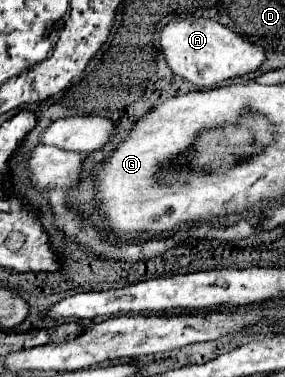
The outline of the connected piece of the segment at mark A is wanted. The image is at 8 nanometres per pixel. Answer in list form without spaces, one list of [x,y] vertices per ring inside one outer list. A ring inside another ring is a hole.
[[[176,16],[174,20],[170,20],[160,32],[160,50],[168,50],[164,52],[164,58],[174,74],[186,78],[188,82],[200,88],[212,88],[230,78],[254,72],[264,62],[262,46],[250,44],[230,28],[210,18],[198,18],[198,16],[188,18]]]

